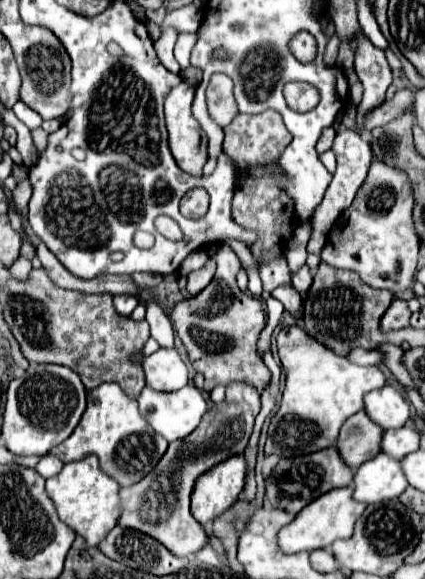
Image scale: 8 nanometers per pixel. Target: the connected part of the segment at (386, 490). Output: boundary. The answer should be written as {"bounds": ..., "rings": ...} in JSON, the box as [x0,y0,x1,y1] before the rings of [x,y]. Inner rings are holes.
{"bounds":[354,453,408,503],"rings":[[[378,453],[378,457],[362,463],[354,475],[354,499],[362,503],[396,499],[408,487],[406,475],[402,473],[400,461]]]}

